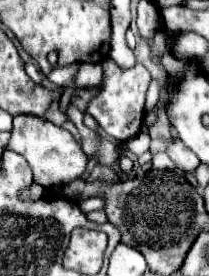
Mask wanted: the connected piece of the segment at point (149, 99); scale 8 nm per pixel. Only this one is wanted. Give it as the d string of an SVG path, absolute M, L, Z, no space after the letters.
M152 80L150 83L150 89L146 94L146 102L145 102L145 112L149 113L157 104L159 100L161 86L157 81Z

